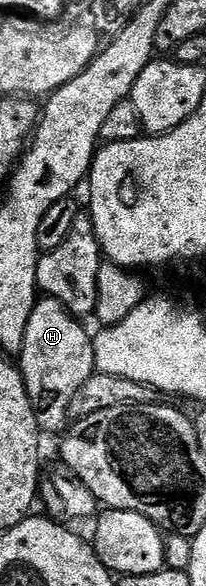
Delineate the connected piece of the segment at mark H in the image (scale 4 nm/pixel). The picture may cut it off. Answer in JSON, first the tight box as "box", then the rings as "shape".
{"box":[19,295,96,434],"shape":[[[48,295],[42,296],[35,311],[31,311],[27,335],[23,335],[19,368],[42,434],[66,432],[75,395],[96,370],[94,338],[81,325],[84,324],[69,312],[68,307]]]}

